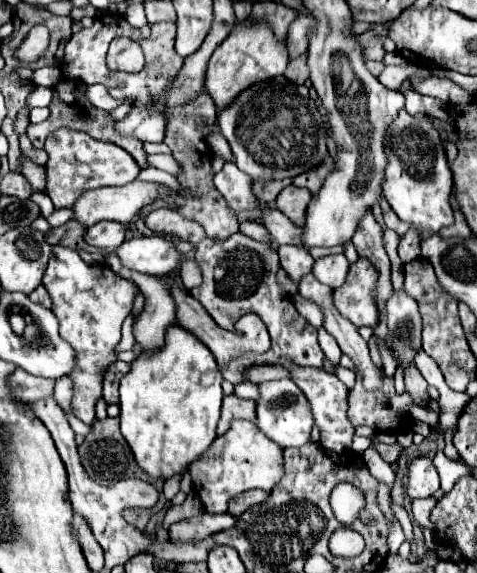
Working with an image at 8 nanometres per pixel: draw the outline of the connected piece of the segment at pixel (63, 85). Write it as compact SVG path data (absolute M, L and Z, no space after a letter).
M64 79L54 87L54 99L50 103L50 117L44 123L38 125L28 125L28 137L34 143L36 149L44 149L44 141L48 139L48 135L52 135L54 131L58 131L60 127L66 127L70 131L84 131L94 139L100 141L110 141L114 145L120 145L122 149L126 149L140 167L146 167L146 153L142 149L142 143L138 143L138 139L122 139L120 135L114 135L114 121L108 117L106 111L100 111L96 107L92 107L84 95L86 85L82 81L72 81L72 79Z

